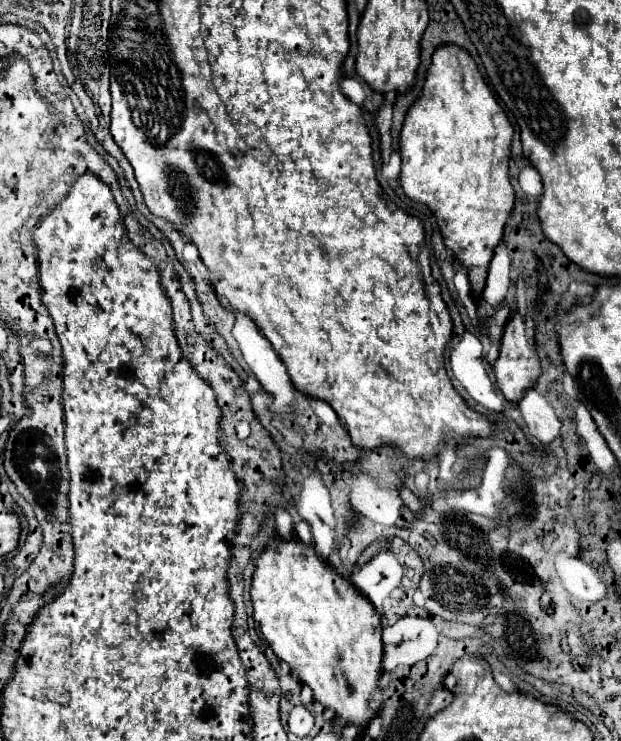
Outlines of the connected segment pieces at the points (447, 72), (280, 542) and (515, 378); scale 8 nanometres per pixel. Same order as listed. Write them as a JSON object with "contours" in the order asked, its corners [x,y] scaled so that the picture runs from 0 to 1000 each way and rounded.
{"contours":[[[[731,61],[702,66],[680,120],[680,131],[657,150],[644,182],[644,250],[657,266],[673,274],[683,274],[705,296],[715,331],[731,341],[731,350],[754,366],[763,406],[779,390],[786,355],[795,344],[795,336],[808,325],[815,296],[828,282],[828,255],[818,242],[818,196],[824,190],[824,182],[828,174],[815,152],[808,150],[789,117],[776,107],[757,72]]],[[[473,725],[441,727],[425,738],[412,754],[403,800],[409,835],[415,835],[425,862],[435,868],[448,889],[461,892],[490,924],[502,927],[506,943],[525,957],[535,954],[541,965],[554,968],[564,978],[593,978],[602,968],[602,960],[593,954],[593,941],[612,927],[615,911],[615,838],[583,798],[560,779],[548,776],[531,760],[515,754],[502,735],[493,735]]],[[[824,425],[821,433],[812,439],[812,452],[808,452],[808,466],[805,466],[805,482],[795,490],[795,506],[799,506],[799,520],[818,538],[818,544],[834,544],[844,530],[863,520],[870,509],[870,484],[863,468],[853,468],[847,460],[847,439],[841,425]]]]}

